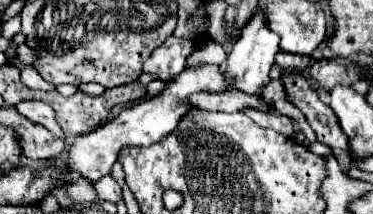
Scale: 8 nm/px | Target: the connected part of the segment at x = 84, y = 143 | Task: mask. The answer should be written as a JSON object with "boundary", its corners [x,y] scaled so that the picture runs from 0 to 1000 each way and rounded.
{"boundary":[[[539,299],[523,318],[496,318],[480,355],[469,355],[469,374],[453,374],[442,421],[426,430],[410,458],[378,467],[362,495],[330,505],[319,542],[308,542],[298,570],[287,570],[282,589],[260,598],[255,617],[239,617],[228,636],[212,636],[196,673],[190,673],[190,710],[185,710],[185,785],[190,804],[217,813],[223,832],[260,850],[265,832],[276,832],[282,813],[298,804],[298,776],[314,748],[314,720],[330,682],[383,682],[383,673],[416,673],[432,645],[442,645],[448,626],[458,626],[480,561],[517,505],[507,477],[512,439],[528,430],[566,430],[566,439],[587,439],[614,421],[619,393],[603,364],[603,336],[592,327],[592,308],[582,299]]]}

